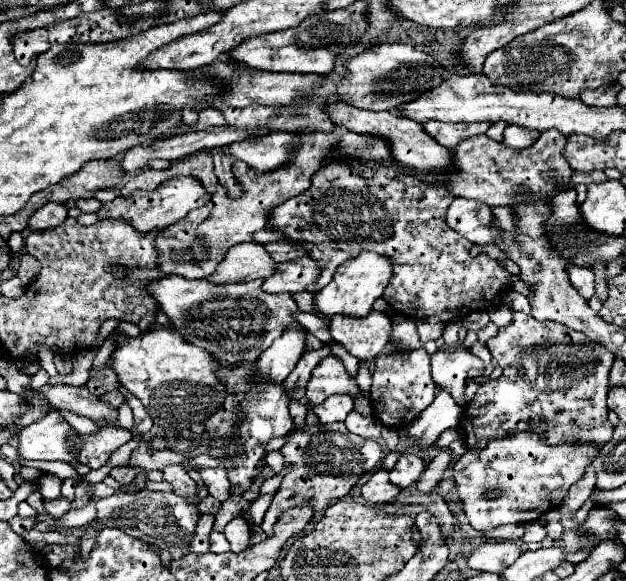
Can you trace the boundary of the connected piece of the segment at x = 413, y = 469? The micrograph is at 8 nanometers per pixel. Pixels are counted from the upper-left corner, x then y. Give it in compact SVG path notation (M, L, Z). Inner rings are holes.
M406 453L398 459L396 467L390 471L390 481L400 489L408 489L412 483L418 481L422 471L424 471L424 461L414 453Z

